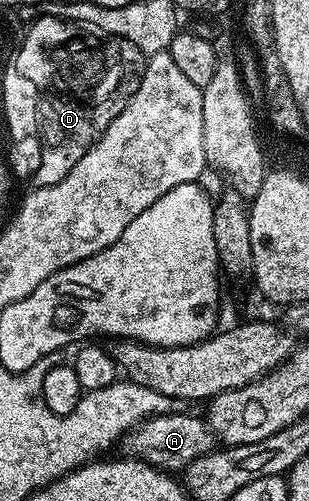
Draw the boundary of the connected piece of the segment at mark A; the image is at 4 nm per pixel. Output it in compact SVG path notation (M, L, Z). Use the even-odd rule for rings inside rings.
M171 410L163 416L156 416L136 425L131 432L121 437L121 446L127 457L143 460L164 472L178 474L189 464L196 462L196 458L204 458L204 454L215 451L216 437L201 415L189 416L186 412Z

